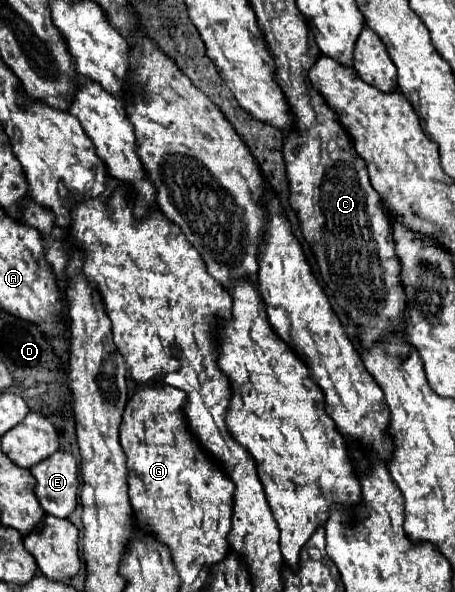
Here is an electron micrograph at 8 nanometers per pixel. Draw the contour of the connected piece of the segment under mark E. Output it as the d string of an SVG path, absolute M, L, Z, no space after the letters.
M58 450L46 458L46 462L38 462L34 470L30 470L36 478L36 498L42 508L58 518L68 518L78 504L78 462L72 454Z

